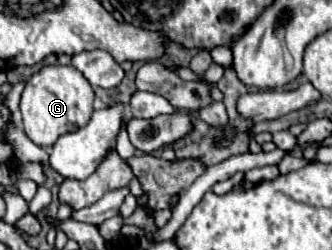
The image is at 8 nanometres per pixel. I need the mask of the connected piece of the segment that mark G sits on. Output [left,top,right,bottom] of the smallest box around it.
[20,65,94,147]

